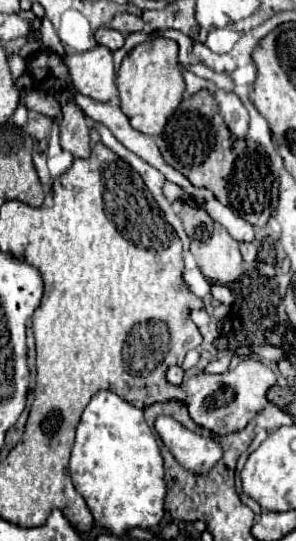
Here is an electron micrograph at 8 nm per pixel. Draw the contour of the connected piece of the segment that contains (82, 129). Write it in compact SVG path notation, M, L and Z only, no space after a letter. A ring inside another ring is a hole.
M74 103L62 105L62 123L60 123L60 145L64 151L70 151L74 157L90 157L90 127L82 109Z

